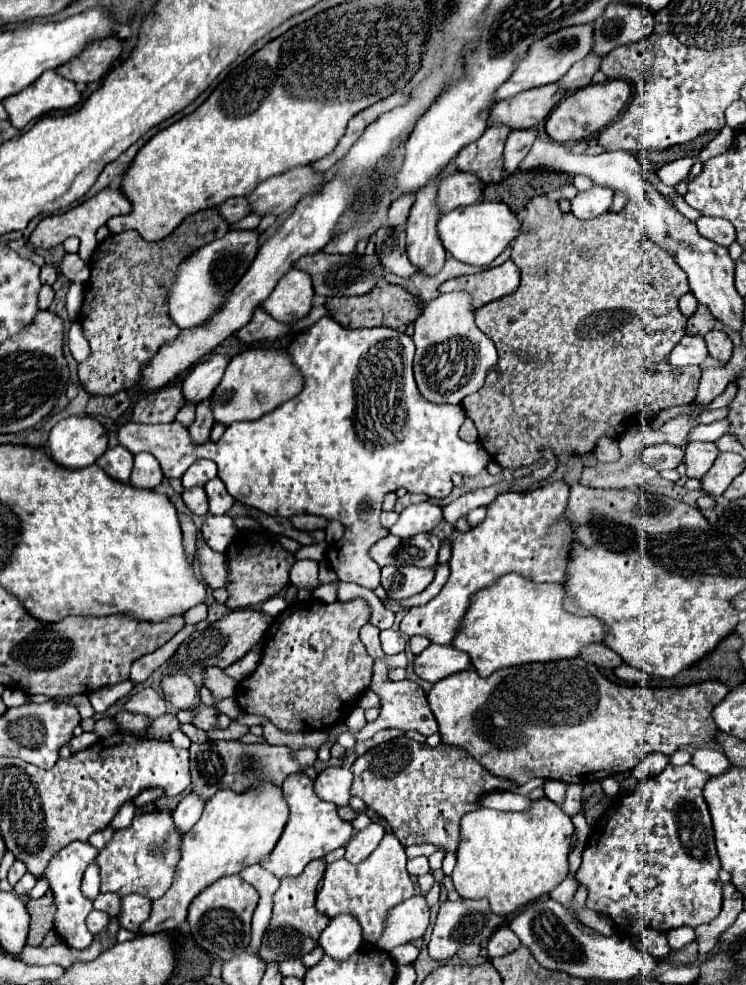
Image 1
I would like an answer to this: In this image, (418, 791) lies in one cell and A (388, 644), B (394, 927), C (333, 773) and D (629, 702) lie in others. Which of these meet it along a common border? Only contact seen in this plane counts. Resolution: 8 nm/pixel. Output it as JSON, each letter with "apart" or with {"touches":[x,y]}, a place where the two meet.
{"A":"apart","B":"apart","C":{"touches":[352,782]},"D":{"touches":[480,762]}}

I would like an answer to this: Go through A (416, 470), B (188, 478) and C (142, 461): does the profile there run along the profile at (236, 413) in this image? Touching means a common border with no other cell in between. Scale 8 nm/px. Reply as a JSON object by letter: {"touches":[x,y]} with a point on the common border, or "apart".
{"A":{"touches":[285,401]},"B":"apart","C":"apart"}

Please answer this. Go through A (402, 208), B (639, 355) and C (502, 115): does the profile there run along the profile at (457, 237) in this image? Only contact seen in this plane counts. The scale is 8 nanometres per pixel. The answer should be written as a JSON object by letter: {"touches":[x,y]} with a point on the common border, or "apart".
{"A":"apart","B":{"touches":[518,234]},"C":"apart"}

